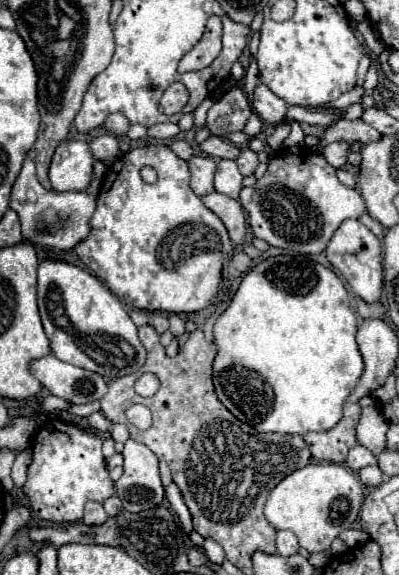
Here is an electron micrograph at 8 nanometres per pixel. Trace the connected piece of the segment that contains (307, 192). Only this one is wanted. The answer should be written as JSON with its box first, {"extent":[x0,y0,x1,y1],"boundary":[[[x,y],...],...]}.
{"extent":[240,151,366,255],"boundary":[[[314,151],[296,157],[290,153],[286,153],[286,157],[274,157],[256,187],[240,193],[240,203],[248,211],[250,227],[258,239],[304,255],[322,253],[342,221],[360,219],[366,213],[362,195],[356,189],[342,185],[336,177],[336,169]]]}

